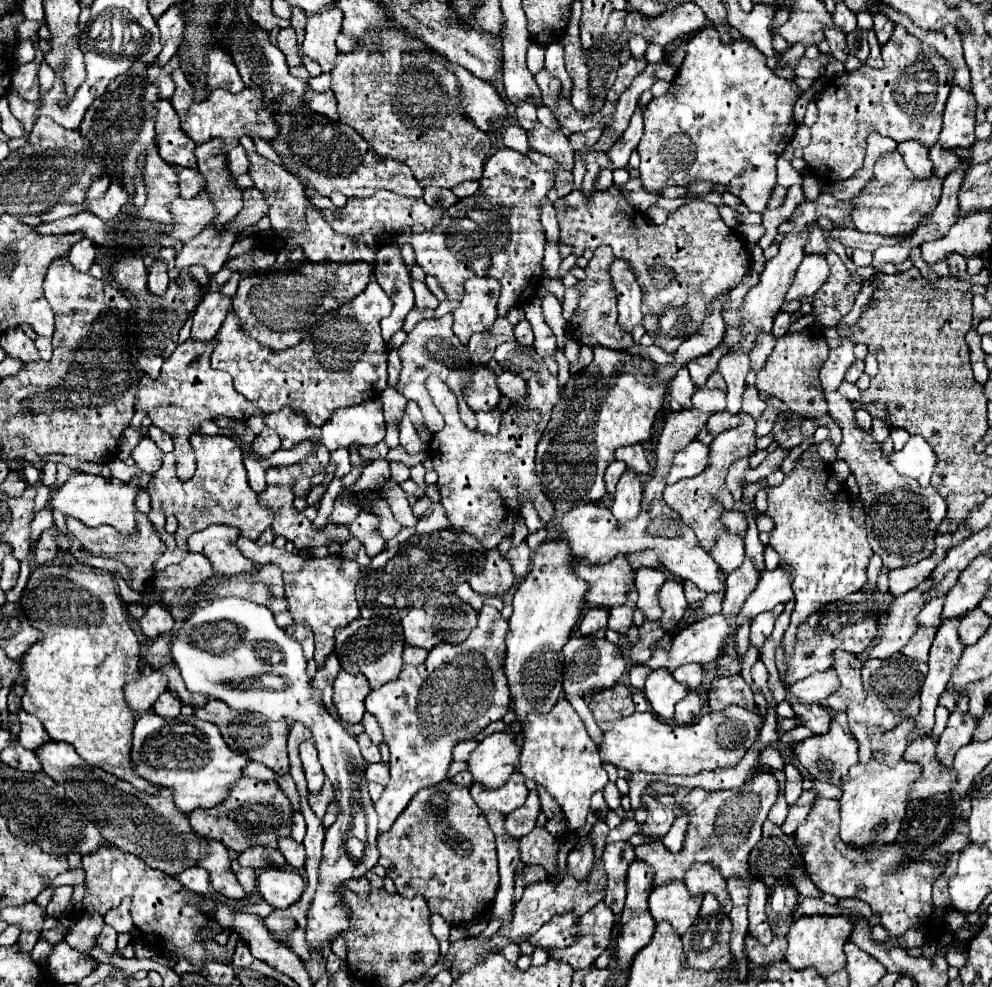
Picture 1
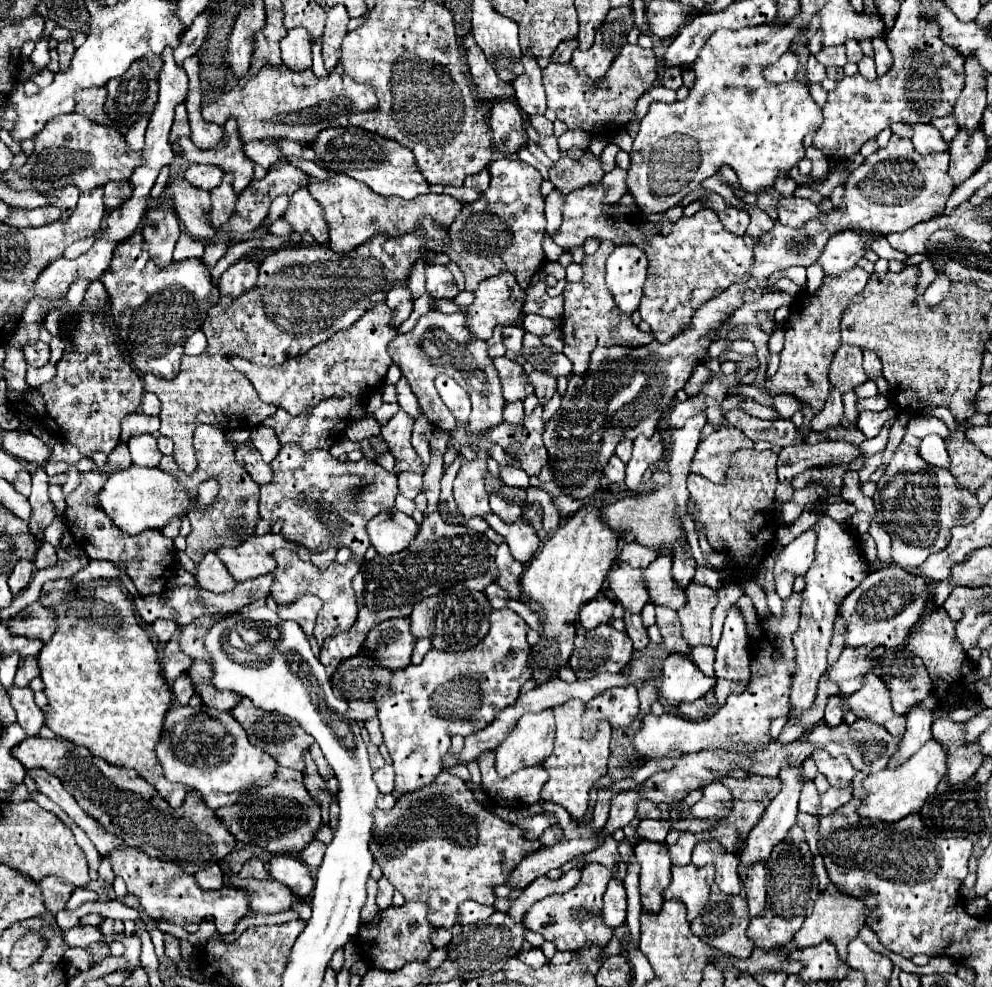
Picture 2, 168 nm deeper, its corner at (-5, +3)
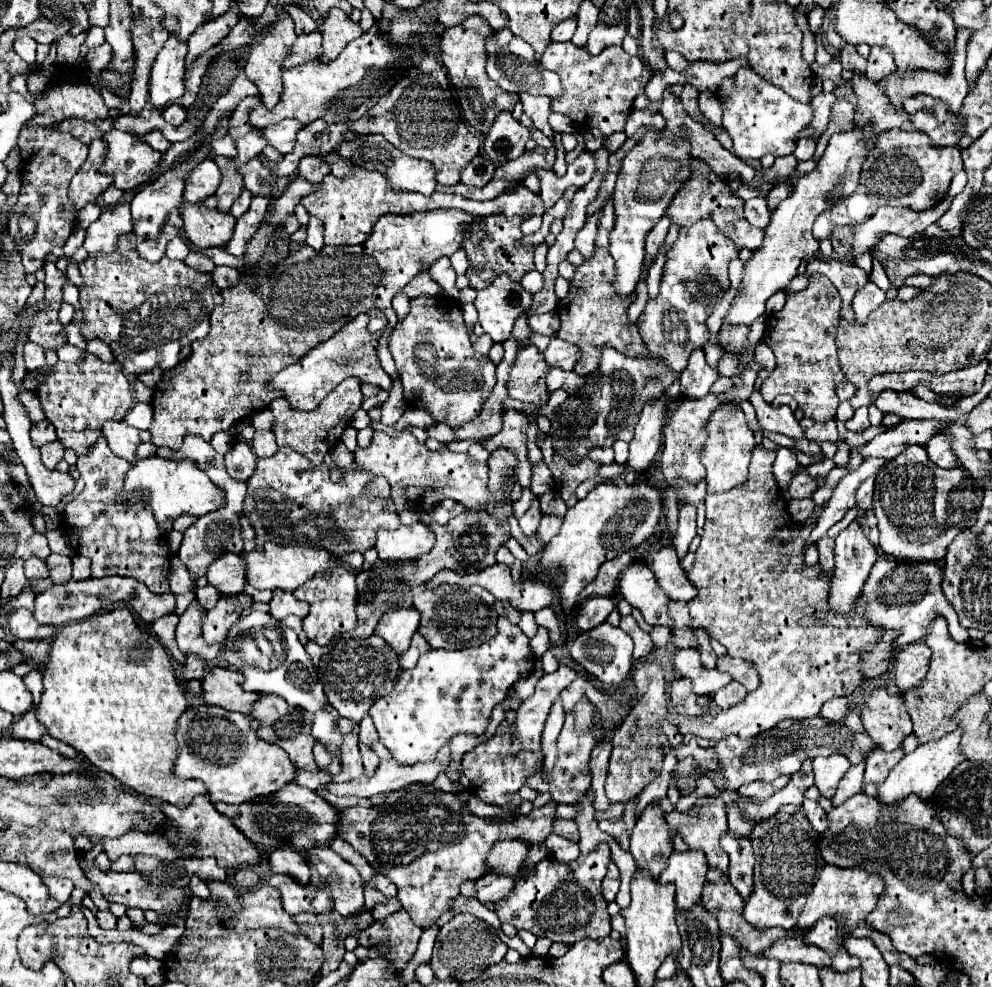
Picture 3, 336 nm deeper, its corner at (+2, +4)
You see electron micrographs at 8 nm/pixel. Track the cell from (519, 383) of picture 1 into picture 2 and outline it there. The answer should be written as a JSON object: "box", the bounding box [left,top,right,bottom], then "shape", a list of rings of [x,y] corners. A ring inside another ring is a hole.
{"box":[529,370,557,404],"shape":[[[535,370],[535,372],[529,374],[529,378],[531,378],[531,384],[535,386],[537,398],[539,398],[543,404],[545,404],[547,400],[551,400],[551,396],[557,392],[557,378],[555,378],[555,376],[549,376],[549,374],[545,374],[545,372]]]}

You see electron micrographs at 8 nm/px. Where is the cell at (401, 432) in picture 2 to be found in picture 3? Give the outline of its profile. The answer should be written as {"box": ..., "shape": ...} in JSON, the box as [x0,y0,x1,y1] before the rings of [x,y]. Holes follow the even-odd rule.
{"box":[354,429,514,519],"shape":[[[404,429],[398,435],[376,431],[372,443],[366,449],[354,451],[354,463],[374,475],[384,475],[392,487],[392,501],[396,513],[400,511],[432,511],[442,499],[452,497],[472,511],[486,511],[496,519],[510,519],[514,515],[512,499],[496,501],[496,495],[488,489],[488,465],[474,463],[468,453],[452,453],[446,447],[440,453],[420,445],[416,437]]]}

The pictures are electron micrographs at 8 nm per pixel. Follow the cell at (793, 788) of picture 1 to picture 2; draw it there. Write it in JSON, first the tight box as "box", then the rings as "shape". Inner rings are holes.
{"box":[799,782,821,816],"shape":[[[813,782],[805,784],[805,786],[803,786],[803,790],[801,790],[799,810],[815,816],[815,814],[817,814],[817,810],[819,810],[819,802],[821,802],[821,800],[819,800],[819,792],[817,792],[815,784],[813,784]]]}

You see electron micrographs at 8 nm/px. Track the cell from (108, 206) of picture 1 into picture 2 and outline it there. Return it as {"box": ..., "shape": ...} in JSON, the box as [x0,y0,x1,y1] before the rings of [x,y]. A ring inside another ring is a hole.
{"box":[125,116,149,152],"shape":[[[147,116],[139,118],[139,124],[133,124],[133,126],[131,126],[131,132],[127,132],[127,134],[125,134],[125,140],[127,140],[127,144],[129,144],[129,148],[131,148],[133,152],[135,152],[135,150],[137,150],[137,152],[141,152],[141,148],[143,148],[147,122],[149,122],[149,118],[147,118]]]}

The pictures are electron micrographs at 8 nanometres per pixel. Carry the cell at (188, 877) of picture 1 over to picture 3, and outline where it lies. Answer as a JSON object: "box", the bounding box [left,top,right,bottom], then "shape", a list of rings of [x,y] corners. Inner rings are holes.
{"box":[190,875,210,899],"shape":[[[194,875],[194,879],[190,879],[190,891],[196,895],[196,897],[200,897],[200,899],[208,899],[210,897],[210,889],[208,889],[208,883],[206,881],[202,881],[202,879],[198,879],[196,875]]]}

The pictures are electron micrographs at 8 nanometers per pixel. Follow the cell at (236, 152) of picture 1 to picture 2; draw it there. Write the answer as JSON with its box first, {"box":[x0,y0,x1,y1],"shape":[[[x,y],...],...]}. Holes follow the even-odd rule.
{"box":[245,138,283,170],"shape":[[[275,138],[251,140],[251,142],[245,144],[245,154],[247,154],[247,158],[251,158],[255,164],[259,164],[259,166],[263,166],[263,168],[269,170],[271,166],[275,166],[275,164],[283,158],[281,150],[277,148],[279,142],[281,142],[281,140],[275,140]]]}

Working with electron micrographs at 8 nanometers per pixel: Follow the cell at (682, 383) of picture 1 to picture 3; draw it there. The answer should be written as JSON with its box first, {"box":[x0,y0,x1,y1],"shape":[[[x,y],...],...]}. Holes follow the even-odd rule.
{"box":[680,349,718,399],"shape":[[[696,349],[690,355],[686,371],[682,371],[682,377],[680,377],[682,395],[690,399],[702,399],[710,393],[710,387],[716,379],[718,379],[718,371],[706,363],[704,351]]]}

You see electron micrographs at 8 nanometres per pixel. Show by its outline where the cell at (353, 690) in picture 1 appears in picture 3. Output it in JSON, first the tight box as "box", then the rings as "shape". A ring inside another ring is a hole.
{"box":[318,635,398,723],"shape":[[[370,635],[368,639],[338,641],[326,655],[322,655],[318,665],[318,681],[322,683],[330,705],[340,713],[340,717],[360,723],[374,699],[392,691],[398,669],[398,655],[384,643],[382,637]]]}

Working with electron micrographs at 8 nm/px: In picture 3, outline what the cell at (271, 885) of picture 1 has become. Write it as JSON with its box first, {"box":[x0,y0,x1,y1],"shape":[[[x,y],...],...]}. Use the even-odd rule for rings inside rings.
{"box":[270,847,310,885],"shape":[[[280,847],[274,849],[270,853],[270,869],[272,873],[284,873],[290,875],[294,881],[298,881],[300,885],[306,885],[310,879],[310,867],[306,863],[306,859],[292,847]]]}

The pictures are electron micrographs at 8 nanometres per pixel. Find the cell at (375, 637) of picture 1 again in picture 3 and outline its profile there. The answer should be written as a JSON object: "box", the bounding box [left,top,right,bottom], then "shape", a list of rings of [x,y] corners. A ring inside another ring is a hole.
{"box":[378,609,420,655],"shape":[[[396,609],[382,617],[378,623],[378,635],[390,645],[398,655],[408,651],[410,639],[416,633],[420,623],[420,615],[416,609]]]}

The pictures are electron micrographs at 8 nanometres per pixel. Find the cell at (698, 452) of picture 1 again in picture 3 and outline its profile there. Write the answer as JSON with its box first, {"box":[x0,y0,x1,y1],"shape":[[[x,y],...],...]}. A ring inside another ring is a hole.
{"box":[700,405,756,493],"shape":[[[722,405],[710,417],[710,423],[708,423],[710,437],[706,439],[704,449],[702,449],[702,457],[700,457],[702,465],[706,467],[704,481],[708,485],[708,493],[728,491],[728,489],[746,481],[748,465],[750,465],[750,453],[752,453],[756,443],[754,443],[754,433],[746,431],[742,417],[744,417],[742,409],[736,409],[736,407],[730,407],[730,405]],[[732,417],[734,417],[734,421],[732,421]]]}

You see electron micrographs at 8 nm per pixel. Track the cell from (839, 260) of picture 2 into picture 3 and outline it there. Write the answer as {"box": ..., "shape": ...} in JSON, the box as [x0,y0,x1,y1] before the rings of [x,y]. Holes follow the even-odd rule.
{"box":[850,171,966,259],"shape":[[[960,171],[954,179],[952,179],[952,185],[948,189],[948,195],[946,199],[942,199],[942,203],[938,203],[936,207],[932,207],[930,211],[922,211],[922,213],[916,213],[916,211],[910,211],[910,209],[898,209],[898,207],[880,207],[866,223],[860,223],[856,227],[852,227],[852,247],[850,247],[850,257],[856,259],[860,257],[862,253],[870,253],[874,243],[878,243],[878,239],[882,239],[882,235],[888,235],[888,233],[894,233],[894,235],[902,235],[902,237],[912,237],[914,233],[920,233],[924,231],[928,225],[936,223],[944,213],[946,209],[950,207],[954,195],[958,195],[962,189],[966,187],[966,173]]]}

